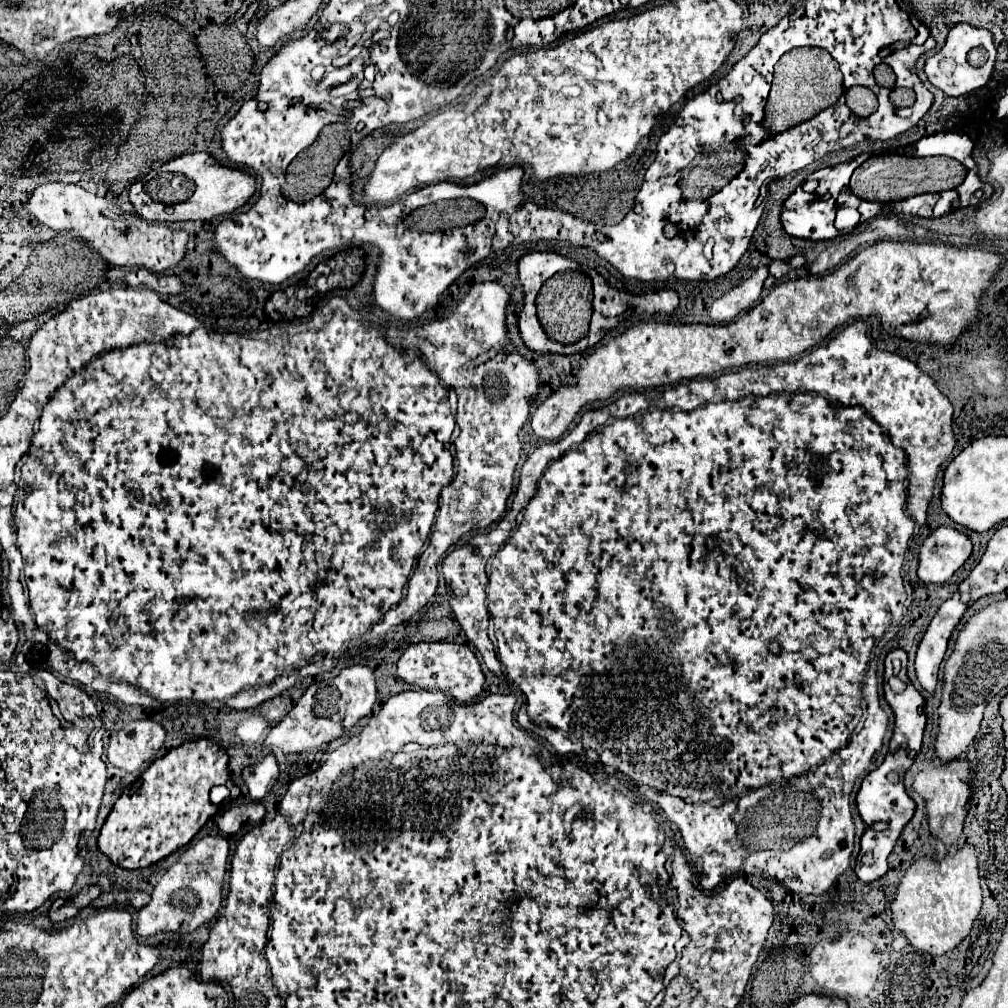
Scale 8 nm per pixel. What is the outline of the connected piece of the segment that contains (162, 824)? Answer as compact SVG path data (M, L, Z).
M198 739L198 741L188 741L164 757L156 759L136 783L132 783L120 799L116 801L112 813L106 817L106 823L98 835L98 849L118 867L122 869L140 869L140 867L150 867L152 863L168 857L176 849L184 847L202 827L204 823L216 815L216 805L210 803L208 791L214 785L228 785L232 787L232 781L228 777L228 755L212 741L208 739Z

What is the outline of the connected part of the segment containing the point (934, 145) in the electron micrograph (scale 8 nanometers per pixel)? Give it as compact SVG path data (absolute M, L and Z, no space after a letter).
M939 132L936 135L922 137L916 141L916 155L918 157L928 157L928 155L946 155L952 159L964 159L970 157L972 153L972 141L956 132Z

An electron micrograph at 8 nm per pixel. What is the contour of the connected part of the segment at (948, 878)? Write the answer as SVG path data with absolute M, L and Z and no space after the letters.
M964 845L962 849L958 849L952 855L946 855L944 859L924 855L912 863L912 867L904 873L900 881L896 899L892 901L892 923L898 931L902 931L908 937L916 951L944 955L946 951L952 951L970 933L974 919L980 915L980 909L982 909L982 883L978 871L978 855L974 845Z

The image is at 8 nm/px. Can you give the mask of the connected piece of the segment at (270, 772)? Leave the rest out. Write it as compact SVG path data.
M268 755L266 759L262 759L258 765L254 767L246 767L242 771L242 781L244 785L248 787L248 793L254 801L260 801L266 791L268 791L268 785L272 783L272 779L278 777L278 765L276 765L276 759L274 755Z

